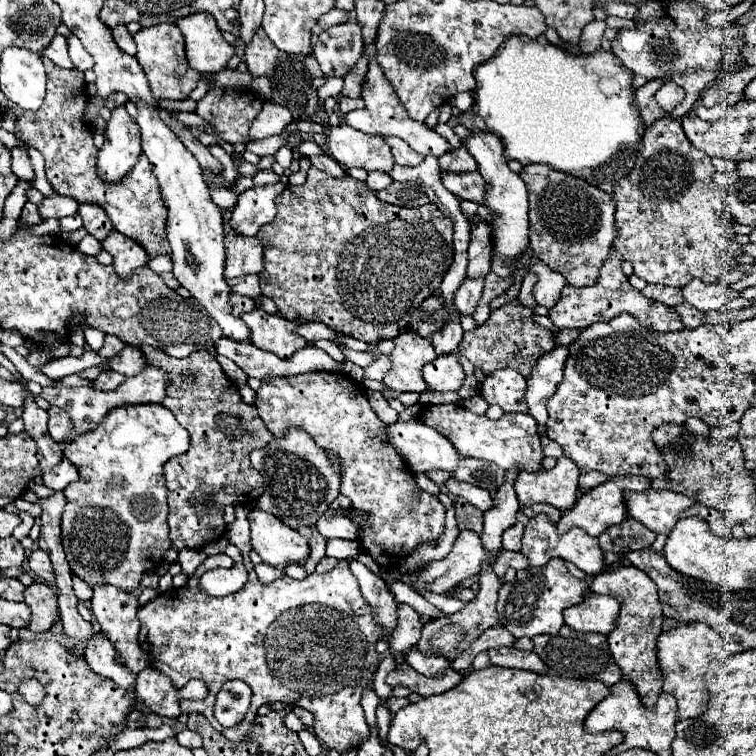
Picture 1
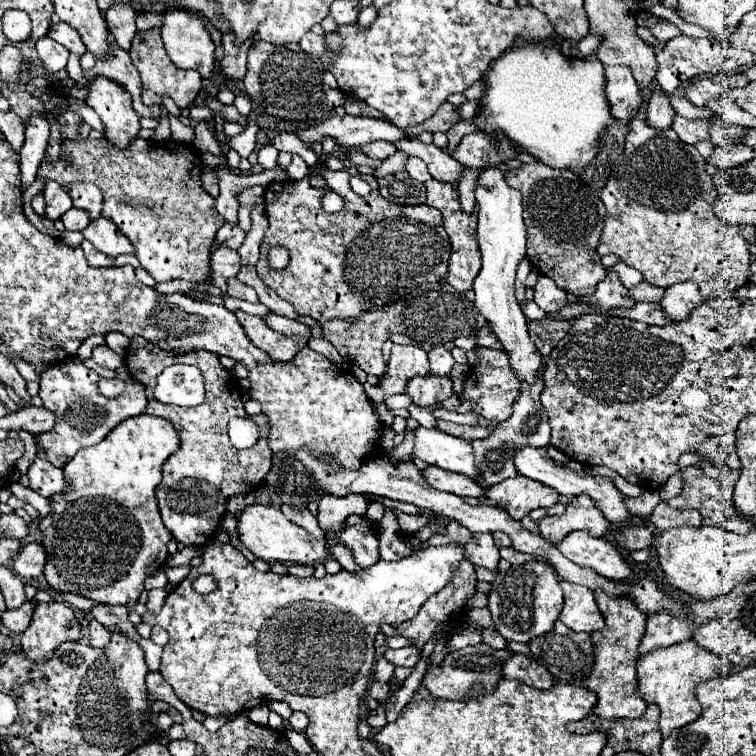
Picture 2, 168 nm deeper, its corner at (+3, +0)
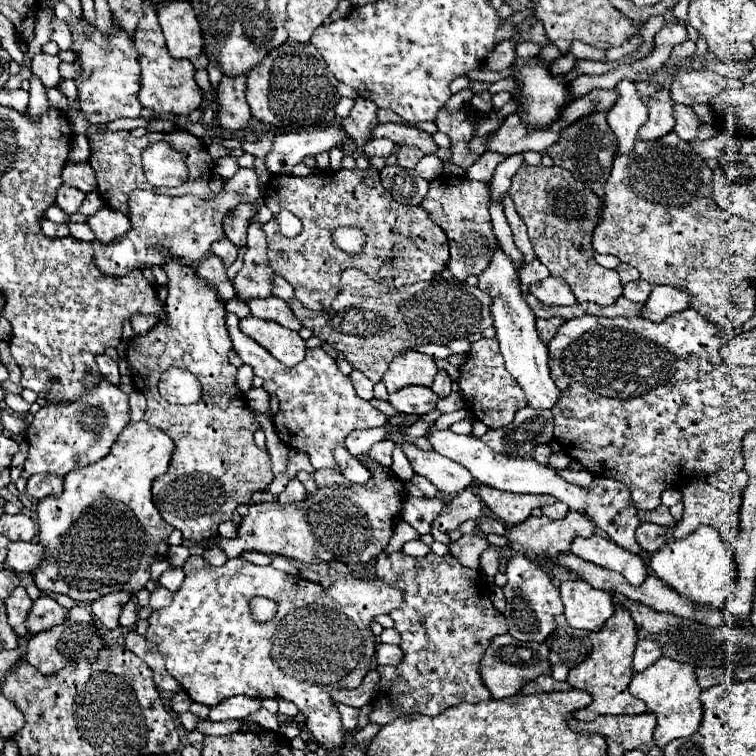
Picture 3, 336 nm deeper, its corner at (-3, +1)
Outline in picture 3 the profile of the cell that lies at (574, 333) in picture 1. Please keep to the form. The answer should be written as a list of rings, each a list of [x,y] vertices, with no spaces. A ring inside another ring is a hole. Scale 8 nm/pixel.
[[[548,318],[548,320],[538,320],[536,322],[536,328],[538,328],[538,336],[540,336],[540,340],[544,342],[544,344],[548,344],[554,336],[556,336],[556,332],[558,332],[558,328],[564,324],[566,320],[564,318]]]

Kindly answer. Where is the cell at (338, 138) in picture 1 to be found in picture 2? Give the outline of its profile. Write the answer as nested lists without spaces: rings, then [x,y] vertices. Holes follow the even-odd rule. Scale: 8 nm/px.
[[[374,141],[374,143],[370,143],[370,145],[364,145],[362,147],[362,151],[368,155],[368,157],[372,157],[372,159],[386,159],[390,153],[394,153],[396,149],[394,149],[394,145],[392,143],[388,143],[388,141]]]

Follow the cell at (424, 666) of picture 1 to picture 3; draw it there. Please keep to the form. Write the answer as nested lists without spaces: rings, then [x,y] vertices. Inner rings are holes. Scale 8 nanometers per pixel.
[[[378,644],[376,646],[376,662],[382,666],[396,666],[404,658],[404,652],[400,652],[400,646],[392,644]]]

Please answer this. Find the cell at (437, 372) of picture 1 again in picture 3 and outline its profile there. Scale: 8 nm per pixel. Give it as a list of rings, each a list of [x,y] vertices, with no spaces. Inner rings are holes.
[[[408,386],[390,394],[388,402],[404,414],[428,414],[436,408],[438,396],[428,386]]]

